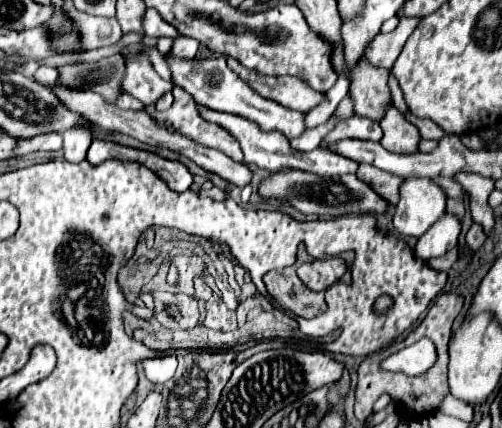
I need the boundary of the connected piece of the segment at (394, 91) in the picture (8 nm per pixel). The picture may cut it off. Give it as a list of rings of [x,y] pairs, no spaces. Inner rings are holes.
[[[389,73],[388,85],[394,105],[399,109],[399,111],[401,111],[401,113],[403,113],[403,115],[406,115],[407,105],[405,103],[403,93],[399,87],[398,81],[391,73]]]

